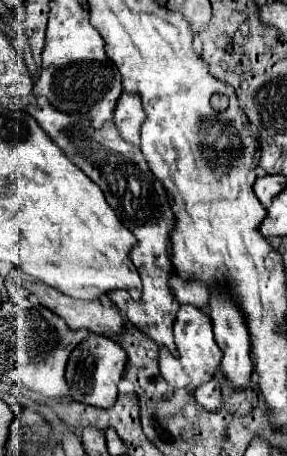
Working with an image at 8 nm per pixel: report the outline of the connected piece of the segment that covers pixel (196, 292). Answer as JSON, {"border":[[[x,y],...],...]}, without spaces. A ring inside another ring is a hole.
{"border":[[[172,275],[172,281],[170,281],[172,289],[176,291],[176,299],[180,303],[190,303],[198,309],[202,309],[208,299],[210,299],[210,293],[208,293],[208,287],[204,287],[204,283],[198,283],[198,281],[184,281],[180,279],[178,275]]]}

